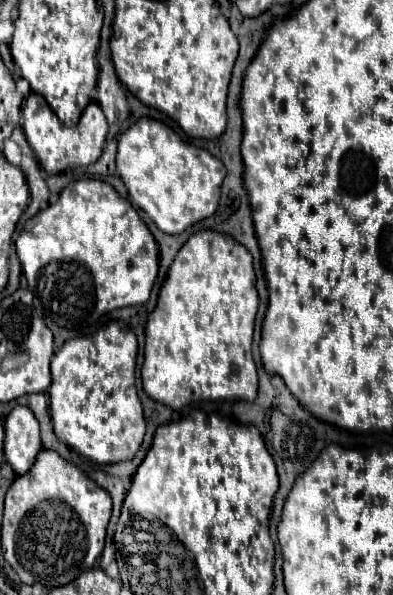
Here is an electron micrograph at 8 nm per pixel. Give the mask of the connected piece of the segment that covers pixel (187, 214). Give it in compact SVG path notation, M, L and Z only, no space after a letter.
M139 118L131 128L127 128L119 136L117 172L127 186L129 200L137 208L141 208L165 234L181 234L195 222L213 216L213 212L219 206L219 186L225 178L225 166L215 156L211 156L203 148L183 142L173 128L153 118Z

